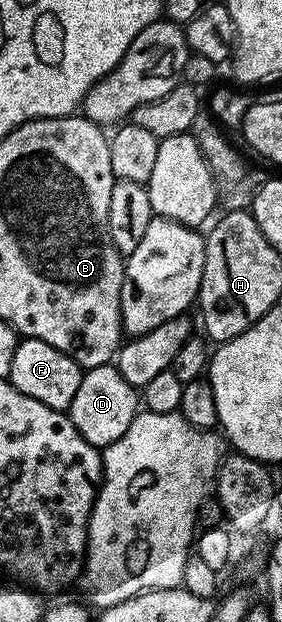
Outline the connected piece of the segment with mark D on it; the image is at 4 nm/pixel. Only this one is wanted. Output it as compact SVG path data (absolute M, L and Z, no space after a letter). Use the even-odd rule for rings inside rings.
M116 366L90 367L84 372L79 381L79 389L75 392L75 401L71 401L67 412L69 419L79 429L79 433L92 447L103 449L123 433L127 433L127 425L139 414L139 391L130 385L117 372Z

